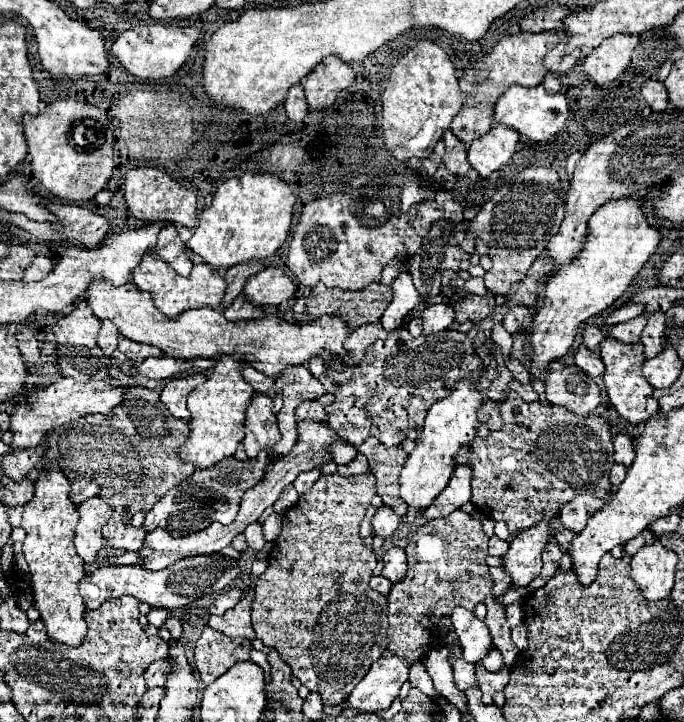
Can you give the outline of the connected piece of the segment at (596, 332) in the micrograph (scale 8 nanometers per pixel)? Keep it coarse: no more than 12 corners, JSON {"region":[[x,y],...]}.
{"region":[[586,326],[582,332],[584,346],[596,350],[604,340],[604,332],[596,326]]}

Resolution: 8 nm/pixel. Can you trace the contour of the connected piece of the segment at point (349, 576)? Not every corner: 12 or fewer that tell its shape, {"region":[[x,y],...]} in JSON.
{"region":[[376,478],[284,514],[252,626],[342,704],[386,650],[358,530]]}

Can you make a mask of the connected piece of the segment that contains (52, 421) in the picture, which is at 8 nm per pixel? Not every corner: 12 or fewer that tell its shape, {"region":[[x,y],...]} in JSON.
{"region":[[60,378],[10,416],[14,448],[34,448],[50,430],[108,414],[124,388]]}

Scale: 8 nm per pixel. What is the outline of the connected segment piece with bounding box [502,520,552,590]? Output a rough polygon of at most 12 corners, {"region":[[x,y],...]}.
{"region":[[550,520],[520,532],[502,556],[510,588],[526,588],[542,568]]}

